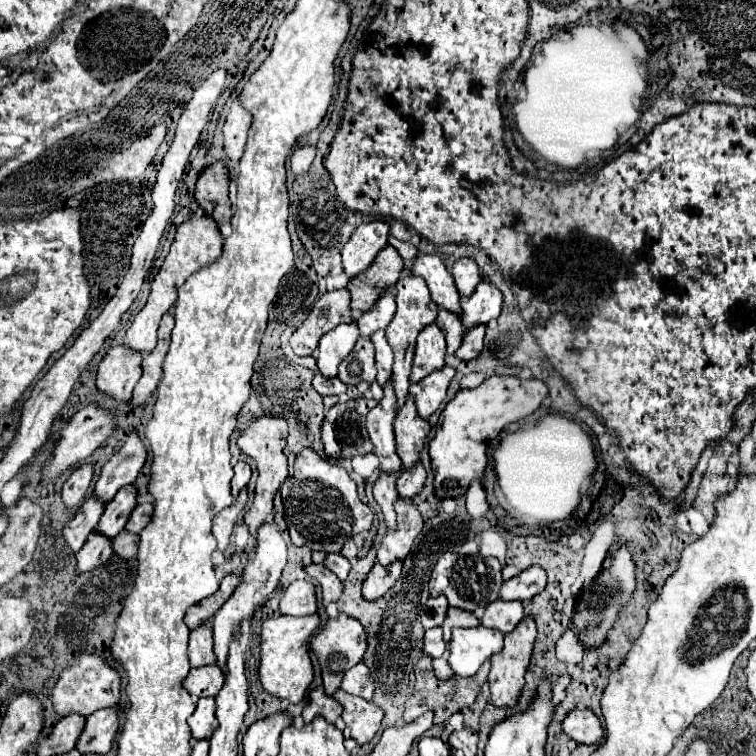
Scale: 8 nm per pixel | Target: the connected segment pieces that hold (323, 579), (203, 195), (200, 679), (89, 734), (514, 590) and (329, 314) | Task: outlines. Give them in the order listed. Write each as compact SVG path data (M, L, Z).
M310 565L304 569L308 575L312 575L320 585L322 585L322 595L324 595L324 605L328 603L336 603L342 595L342 589L344 585L340 583L340 579L330 571L326 569L324 565Z
M224 161L208 165L196 181L196 201L220 225L232 217L232 203L228 197L228 169Z
M218 665L190 669L190 675L182 685L192 695L194 701L202 697L216 697L224 685L224 673L220 671Z
M118 705L98 709L98 711L94 711L94 715L88 717L76 749L82 755L86 755L86 753L106 755L112 749L112 741L114 741L118 729L120 729Z
M534 565L524 569L520 575L504 581L500 589L502 601L530 601L534 595L538 595L546 585L546 573L542 567Z
M338 289L324 293L312 307L308 319L290 337L290 345L296 355L312 355L324 333L332 331L340 323L352 321L354 317L350 311L350 291Z

